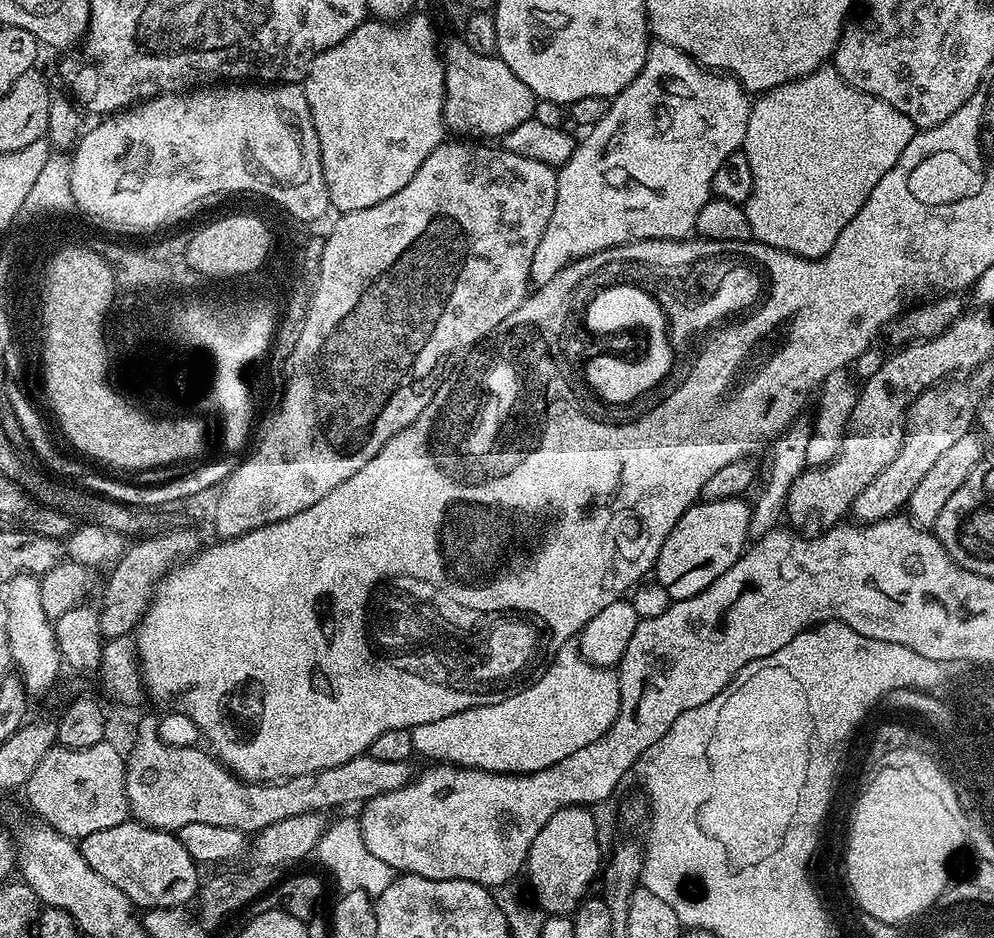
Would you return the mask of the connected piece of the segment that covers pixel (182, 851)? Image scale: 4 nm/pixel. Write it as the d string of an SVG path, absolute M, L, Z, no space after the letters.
M129 818L118 826L110 826L110 830L94 830L94 834L86 834L78 841L78 847L82 858L86 858L110 886L118 886L140 910L183 909L184 904L197 899L202 887L201 869L186 846L182 846L179 835L148 828L139 820Z

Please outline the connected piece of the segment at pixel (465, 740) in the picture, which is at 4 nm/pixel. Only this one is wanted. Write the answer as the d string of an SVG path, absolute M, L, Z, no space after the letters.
M569 642L556 651L556 656L552 660L552 663L544 669L544 673L540 675L538 682L534 682L526 690L522 690L513 696L508 696L505 700L497 704L487 704L486 706L478 706L470 710L462 710L458 714L450 714L450 718L438 718L438 722L422 722L422 726L411 729L413 750L417 757L425 756L426 759L432 760L428 762L447 762L453 766L471 766L474 768L482 768L485 772L508 772L509 770L515 770L520 774L526 772L541 772L543 768L548 768L551 764L557 764L562 758L574 754L574 750L582 750L584 744L594 742L604 734L616 720L620 712L620 704L621 690L619 675L609 667L589 664L580 655L579 647L577 647L575 643Z

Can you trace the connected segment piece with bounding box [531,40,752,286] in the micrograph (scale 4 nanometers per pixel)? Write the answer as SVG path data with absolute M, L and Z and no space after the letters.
M661 40L649 43L644 68L609 103L606 118L602 118L602 122L598 122L593 128L587 129L585 136L588 137L577 143L575 150L572 151L572 157L558 170L554 214L550 222L546 222L546 230L542 234L542 242L538 242L538 250L534 250L531 283L539 286L550 282L550 278L563 272L567 264L573 264L575 260L581 260L583 256L592 256L607 248L619 248L621 244L633 244L635 240L689 239L696 231L698 210L702 210L702 206L706 206L706 202L712 196L712 179L718 166L722 166L722 162L726 162L726 158L734 155L743 145L751 109L752 105L743 86L732 76L717 74L707 68L701 68L691 56L687 56L682 50Z

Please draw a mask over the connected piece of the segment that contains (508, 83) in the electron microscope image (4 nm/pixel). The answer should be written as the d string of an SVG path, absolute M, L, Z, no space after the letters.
M456 38L442 48L444 61L444 123L449 133L457 132L460 138L488 138L484 136L503 136L514 126L522 126L522 122L533 119L538 99L535 93L527 88L526 83L518 78L514 71L500 59L498 55L487 56L470 50L463 39Z

